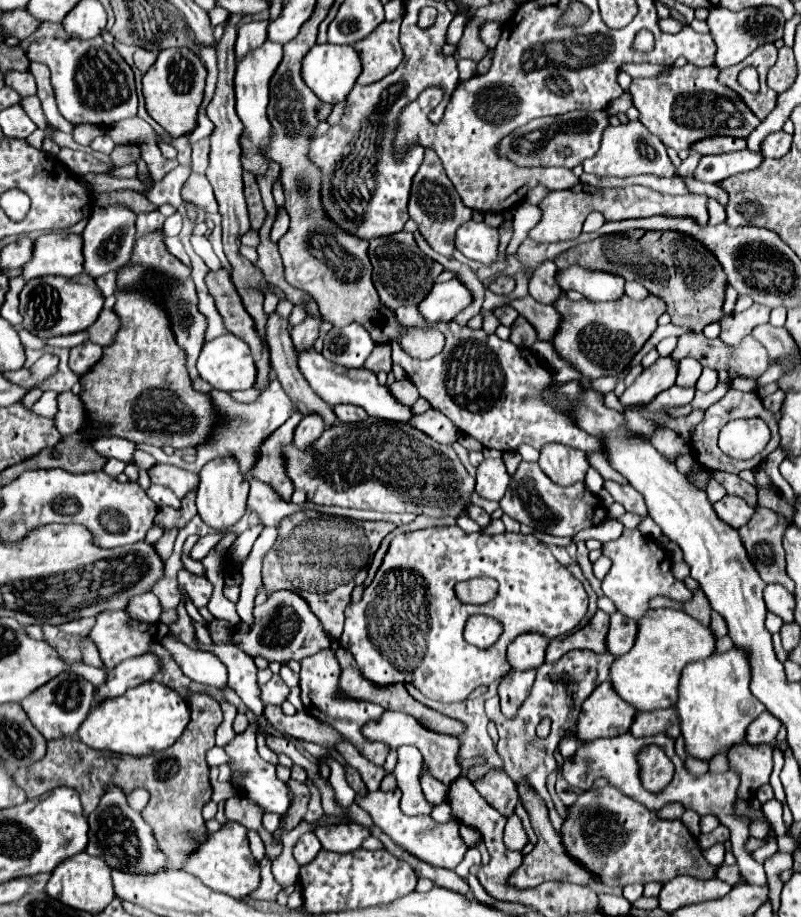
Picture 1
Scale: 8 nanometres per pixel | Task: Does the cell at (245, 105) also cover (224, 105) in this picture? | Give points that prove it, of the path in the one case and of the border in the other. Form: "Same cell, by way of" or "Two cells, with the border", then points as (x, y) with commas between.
Two cells, with the border (237, 59), (233, 83), (235, 109), (240, 120), (244, 123), (244, 131), (240, 138), (243, 152), (243, 171)

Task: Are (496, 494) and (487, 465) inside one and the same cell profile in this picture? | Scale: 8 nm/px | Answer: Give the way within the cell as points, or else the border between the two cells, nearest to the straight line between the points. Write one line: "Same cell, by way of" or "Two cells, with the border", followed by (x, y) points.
Same cell, by way of (498, 490)

